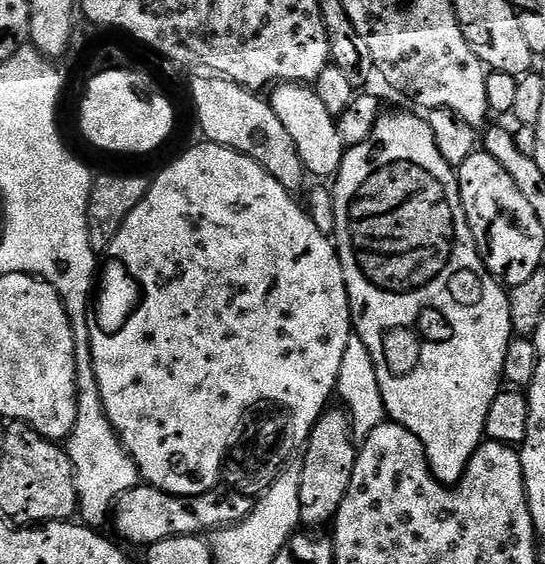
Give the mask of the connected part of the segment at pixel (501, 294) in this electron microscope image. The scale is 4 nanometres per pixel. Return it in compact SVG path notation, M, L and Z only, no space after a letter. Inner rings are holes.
M395 111L392 115L380 114L370 137L361 145L344 150L339 173L334 176L333 183L335 183L333 194L336 211L333 242L339 253L347 296L351 302L351 325L354 334L359 335L361 341L365 341L369 357L373 357L373 365L377 369L377 385L381 385L386 418L390 422L400 423L405 429L409 429L409 433L418 437L427 454L428 465L439 483L444 485L460 483L467 463L479 448L479 444L484 442L489 405L493 405L501 390L505 353L511 344L513 330L508 292L503 284L485 269L473 233L469 229L469 221L461 205L456 168L451 167L449 161L445 161L445 157L441 157L441 149L437 149L437 141L433 141L433 129L429 129L427 120L422 114L410 115L407 111Z

